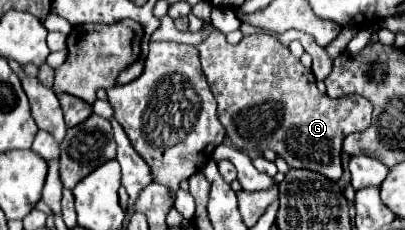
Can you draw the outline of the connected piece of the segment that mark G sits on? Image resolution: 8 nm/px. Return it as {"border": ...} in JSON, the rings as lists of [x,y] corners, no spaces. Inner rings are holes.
{"border":[[[211,30],[209,36],[197,44],[199,58],[203,72],[207,76],[209,88],[219,104],[217,114],[221,124],[227,130],[227,138],[237,150],[251,152],[253,148],[257,152],[263,152],[271,148],[273,152],[281,154],[291,168],[309,168],[315,170],[329,180],[341,178],[341,142],[347,134],[365,130],[371,124],[371,102],[363,96],[347,96],[333,100],[329,96],[323,96],[315,86],[315,76],[311,68],[305,68],[287,46],[283,46],[275,36],[271,34],[251,34],[245,36],[239,44],[231,46],[225,40],[225,34]]]}

